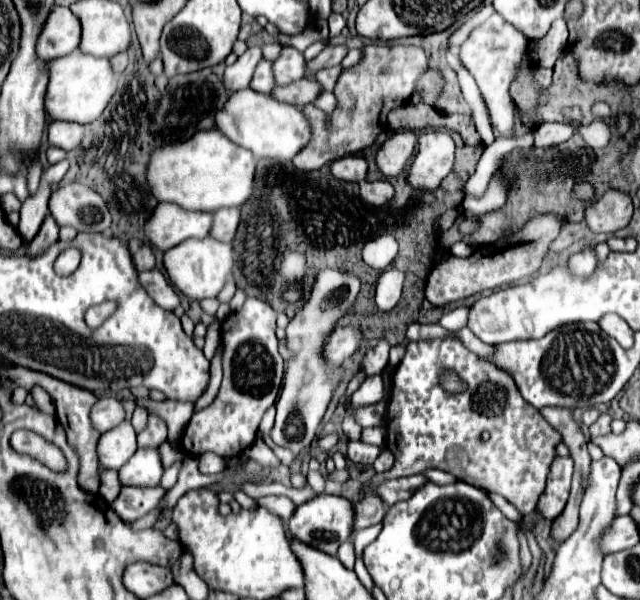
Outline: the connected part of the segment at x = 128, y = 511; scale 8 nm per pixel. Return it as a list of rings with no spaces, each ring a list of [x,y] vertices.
[[[123,487],[119,497],[111,503],[113,511],[125,519],[125,521],[135,521],[155,509],[165,495],[163,487]]]

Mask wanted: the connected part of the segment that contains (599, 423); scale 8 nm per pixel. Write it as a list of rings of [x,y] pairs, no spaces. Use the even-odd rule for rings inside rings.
[[[601,413],[599,419],[589,427],[591,435],[609,435],[611,433],[611,421],[613,421],[613,415]]]

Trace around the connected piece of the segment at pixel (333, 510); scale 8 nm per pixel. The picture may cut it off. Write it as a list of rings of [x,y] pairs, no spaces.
[[[317,495],[303,505],[299,505],[293,517],[287,521],[287,535],[315,547],[327,555],[335,555],[337,547],[349,539],[349,529],[353,527],[353,505],[351,501],[335,495]]]

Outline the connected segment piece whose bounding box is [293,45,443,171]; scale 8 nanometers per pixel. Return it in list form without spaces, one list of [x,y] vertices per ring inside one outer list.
[[[369,45],[363,47],[363,53],[363,63],[359,63],[357,67],[343,69],[333,91],[339,105],[331,115],[323,115],[315,105],[303,107],[305,113],[309,113],[309,119],[313,121],[313,141],[293,159],[293,165],[297,165],[297,169],[315,171],[323,165],[333,163],[335,159],[371,147],[379,133],[385,131],[389,111],[399,105],[405,105],[411,99],[415,87],[421,93],[423,103],[435,105],[443,81],[439,73],[427,73],[429,61],[423,49],[403,45]]]

